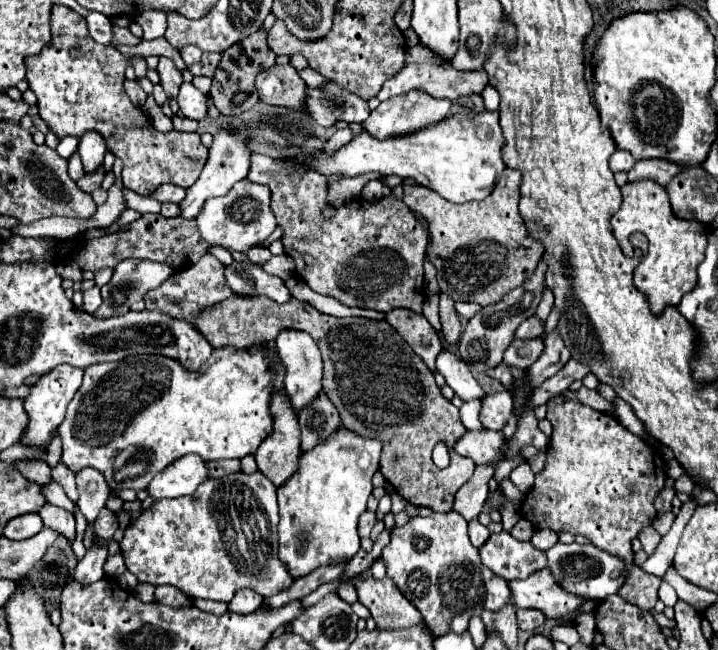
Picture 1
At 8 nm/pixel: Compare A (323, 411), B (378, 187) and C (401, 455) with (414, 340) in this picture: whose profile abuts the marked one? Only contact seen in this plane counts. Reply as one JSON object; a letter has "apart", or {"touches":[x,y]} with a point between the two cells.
{"A":"apart","B":"apart","C":{"touches":[409,345]}}

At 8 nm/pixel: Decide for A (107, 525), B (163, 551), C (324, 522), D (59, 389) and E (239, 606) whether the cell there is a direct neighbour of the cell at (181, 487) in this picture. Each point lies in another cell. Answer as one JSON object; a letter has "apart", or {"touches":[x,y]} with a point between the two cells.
{"A":"apart","B":{"touches":[183,495]},"C":"apart","D":"apart","E":"apart"}

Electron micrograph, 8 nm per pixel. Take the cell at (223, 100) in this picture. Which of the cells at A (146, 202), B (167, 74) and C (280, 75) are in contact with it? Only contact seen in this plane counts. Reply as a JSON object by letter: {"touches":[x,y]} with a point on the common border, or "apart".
{"A":"apart","B":"apart","C":{"touches":[255,78]}}

